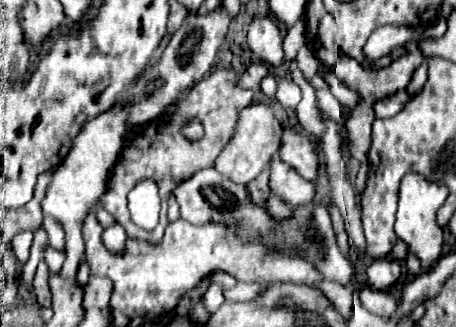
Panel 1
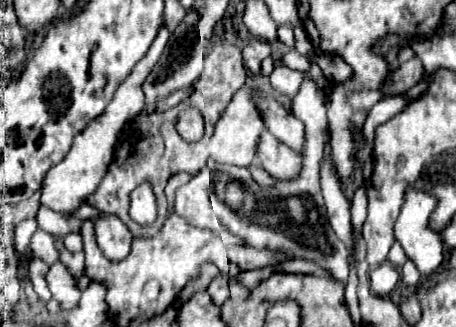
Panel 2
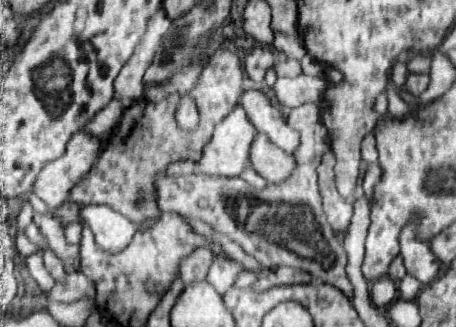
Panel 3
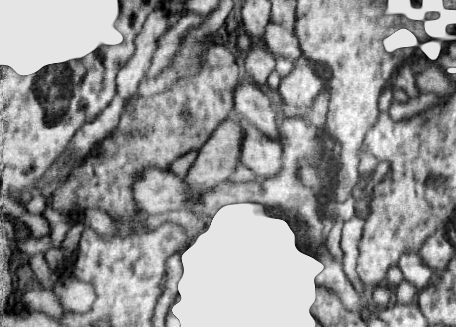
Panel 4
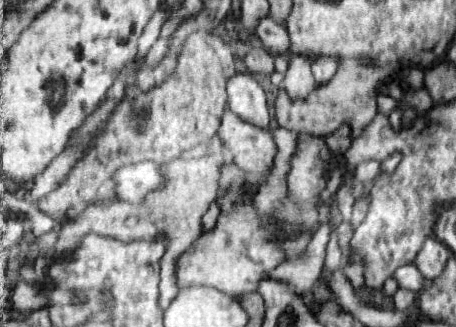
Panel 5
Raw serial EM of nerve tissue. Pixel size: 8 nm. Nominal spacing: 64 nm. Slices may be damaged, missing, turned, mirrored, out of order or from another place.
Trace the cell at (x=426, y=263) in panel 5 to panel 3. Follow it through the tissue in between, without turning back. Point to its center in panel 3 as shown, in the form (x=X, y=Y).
(x=448, y=244)

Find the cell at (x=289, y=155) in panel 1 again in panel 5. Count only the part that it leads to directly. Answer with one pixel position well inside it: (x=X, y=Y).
(x=246, y=99)

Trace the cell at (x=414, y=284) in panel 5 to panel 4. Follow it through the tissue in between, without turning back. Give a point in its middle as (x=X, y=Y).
(x=414, y=270)

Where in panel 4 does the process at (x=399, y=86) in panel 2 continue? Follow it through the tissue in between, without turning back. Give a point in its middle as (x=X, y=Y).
(x=432, y=81)

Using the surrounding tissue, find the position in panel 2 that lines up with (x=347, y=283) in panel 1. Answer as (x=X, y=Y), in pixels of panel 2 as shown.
(x=344, y=264)

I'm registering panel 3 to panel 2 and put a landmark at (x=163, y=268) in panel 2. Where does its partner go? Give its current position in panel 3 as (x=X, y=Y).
(x=161, y=260)

